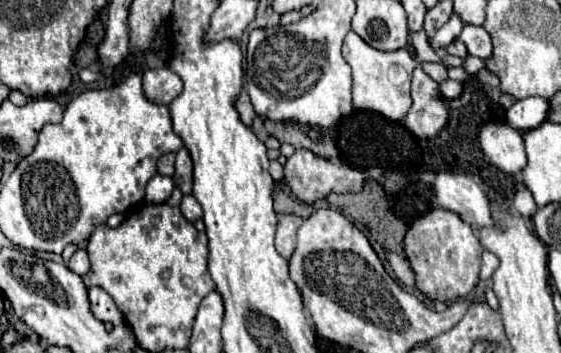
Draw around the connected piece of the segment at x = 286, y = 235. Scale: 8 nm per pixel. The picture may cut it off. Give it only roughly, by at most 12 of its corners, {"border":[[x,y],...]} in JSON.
{"border":[[278,215],[276,251],[288,259],[302,219]]}

